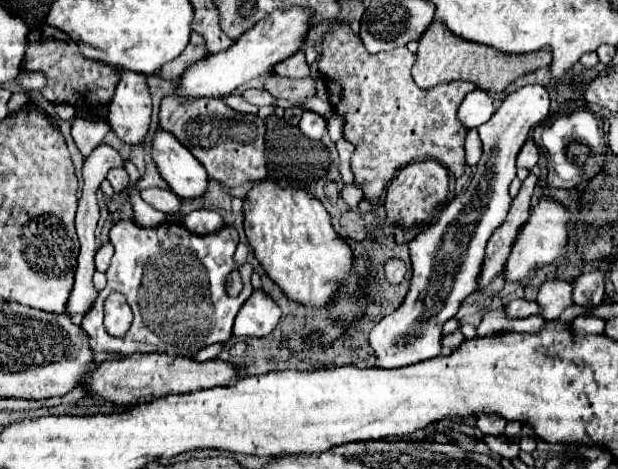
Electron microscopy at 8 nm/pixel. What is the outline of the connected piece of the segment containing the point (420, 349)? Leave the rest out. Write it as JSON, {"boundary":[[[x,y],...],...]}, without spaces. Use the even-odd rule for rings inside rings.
{"boundary":[[[532,84],[532,86],[524,86],[518,88],[516,92],[508,94],[504,98],[504,102],[500,104],[500,108],[492,114],[492,118],[488,122],[484,122],[482,126],[478,126],[480,132],[480,140],[484,144],[484,154],[476,166],[476,174],[472,178],[472,182],[468,184],[466,192],[460,196],[454,196],[450,202],[446,202],[436,218],[428,224],[424,224],[420,228],[420,232],[416,234],[416,238],[410,242],[410,258],[412,258],[412,284],[408,290],[406,300],[402,302],[402,306],[392,312],[390,316],[386,316],[384,320],[380,320],[372,332],[370,332],[370,346],[374,348],[376,354],[376,366],[380,368],[400,368],[400,366],[410,366],[428,358],[434,358],[440,354],[440,340],[442,340],[442,326],[446,320],[450,320],[456,312],[460,302],[474,294],[478,290],[478,274],[480,274],[480,266],[482,266],[482,258],[484,258],[484,248],[488,238],[492,236],[492,232],[504,222],[508,208],[510,208],[510,194],[508,194],[508,186],[510,182],[516,178],[516,154],[520,152],[522,144],[528,138],[528,132],[538,126],[550,112],[550,96],[548,96],[548,88],[544,84]]]}

